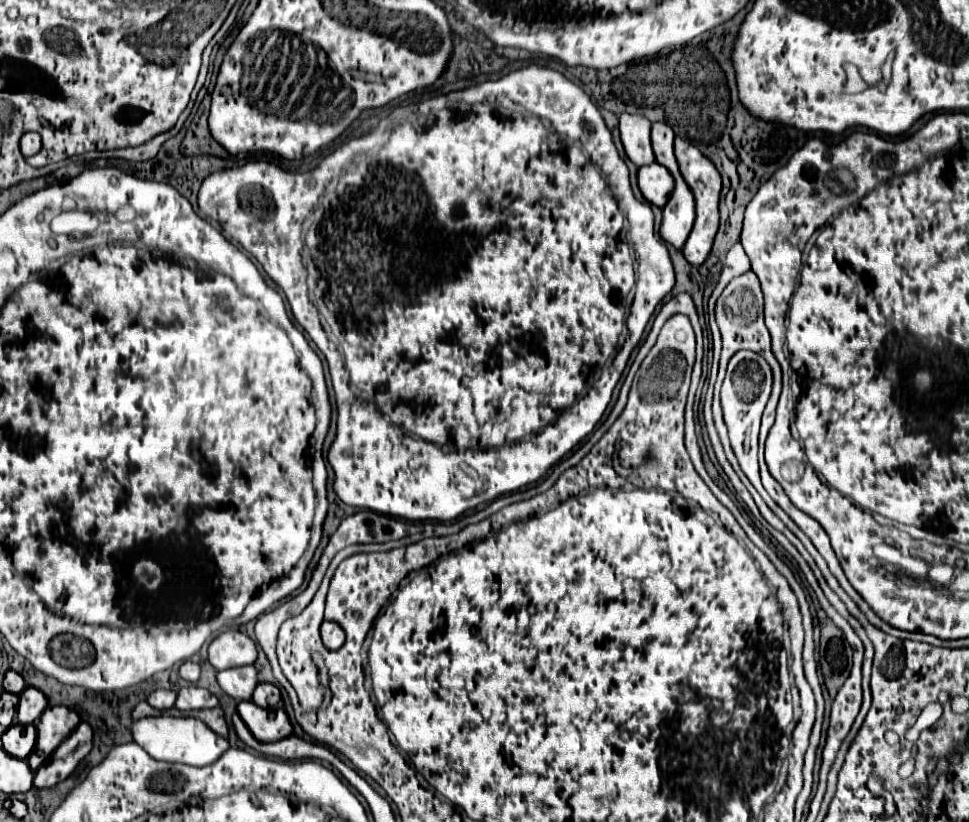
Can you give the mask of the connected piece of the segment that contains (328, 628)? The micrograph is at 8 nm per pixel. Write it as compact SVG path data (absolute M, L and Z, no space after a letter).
M325 620L321 624L321 638L323 638L323 644L329 648L329 650L337 650L343 646L345 642L345 632L343 628L337 624L337 622L331 622L331 620Z

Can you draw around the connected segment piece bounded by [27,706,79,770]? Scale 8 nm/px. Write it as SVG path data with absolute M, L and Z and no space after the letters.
M51 706L47 708L37 722L37 744L35 752L27 756L27 764L31 770L37 770L41 764L49 760L49 756L57 750L57 746L77 728L79 716L75 710L67 706Z

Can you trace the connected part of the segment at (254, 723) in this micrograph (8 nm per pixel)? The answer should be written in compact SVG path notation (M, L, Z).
M239 702L237 712L243 718L243 722L249 726L253 736L261 742L277 742L293 734L293 726L283 708L265 710L253 702Z

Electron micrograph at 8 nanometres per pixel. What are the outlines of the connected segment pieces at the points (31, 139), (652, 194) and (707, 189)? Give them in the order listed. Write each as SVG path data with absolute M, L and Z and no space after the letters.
M27 132L27 134L23 134L23 138L21 138L21 152L23 152L23 156L27 158L27 156L33 156L33 154L37 154L41 150L41 136L37 134L37 132Z
M653 162L649 166L639 168L639 188L647 202L663 208L663 204L669 200L669 194L673 192L673 176L671 172Z
M677 136L675 138L675 156L681 168L681 174L685 178L685 182L689 184L689 188L695 194L695 208L697 208L697 216L695 216L695 224L693 230L683 246L683 256L693 264L699 266L705 262L705 258L711 252L713 246L713 238L717 234L719 228L719 194L721 194L721 176L717 172L717 168L713 166L713 162L701 154L701 150L697 146L693 146L691 142L687 142L685 138Z

